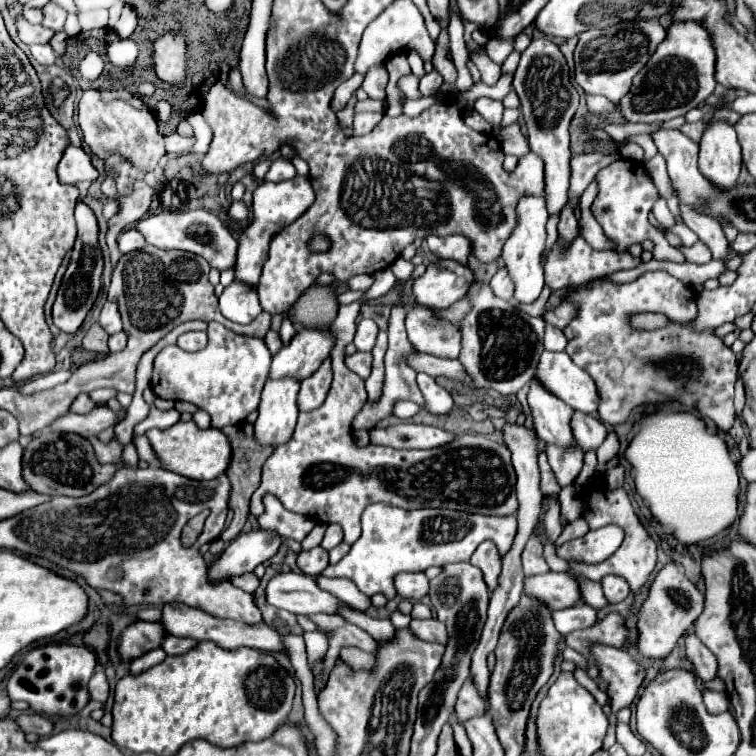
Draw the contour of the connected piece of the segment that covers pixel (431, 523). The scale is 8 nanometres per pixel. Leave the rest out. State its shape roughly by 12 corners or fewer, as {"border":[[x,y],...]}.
{"border":[[371,504],[321,576],[395,598],[393,576],[501,554],[517,520]]}

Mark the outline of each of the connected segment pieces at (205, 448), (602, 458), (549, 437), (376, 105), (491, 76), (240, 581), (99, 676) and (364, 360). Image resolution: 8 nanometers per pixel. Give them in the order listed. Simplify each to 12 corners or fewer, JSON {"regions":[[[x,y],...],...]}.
{"regions":[[[193,420],[147,438],[161,468],[213,480],[231,460],[227,438]],[[609,432],[597,448],[597,474],[605,474],[605,462],[619,452],[619,436]],[[529,384],[527,402],[541,440],[575,442],[569,426],[573,408]],[[368,98],[357,101],[355,113],[366,111],[385,113],[388,104]],[[485,52],[471,60],[481,72],[481,80],[493,86],[501,76],[501,66],[493,64]],[[253,572],[231,578],[233,586],[253,594],[259,580]],[[103,670],[89,680],[91,700],[105,702],[109,696],[109,682]],[[371,352],[345,356],[345,364],[361,378],[371,374]]]}

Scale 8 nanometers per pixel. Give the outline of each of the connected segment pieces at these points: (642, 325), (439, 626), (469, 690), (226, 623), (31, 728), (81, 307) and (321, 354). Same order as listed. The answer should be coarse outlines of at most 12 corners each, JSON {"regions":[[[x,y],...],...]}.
{"regions":[[[655,312],[631,314],[635,330],[659,330],[673,324]],[[411,620],[411,632],[425,642],[449,642],[445,624]],[[469,680],[459,690],[459,722],[485,714],[485,702]],[[181,603],[163,606],[167,634],[285,652],[265,622],[223,620]],[[21,714],[25,732],[49,736],[55,728],[45,714]],[[75,206],[77,240],[53,304],[53,324],[75,334],[103,274],[99,224]],[[301,330],[273,356],[267,378],[301,382],[333,342],[327,330]]]}

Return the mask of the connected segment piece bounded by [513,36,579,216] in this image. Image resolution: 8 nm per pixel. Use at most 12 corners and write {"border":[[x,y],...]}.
{"border":[[549,38],[521,52],[513,88],[545,204],[569,192],[569,122],[579,94]]}

